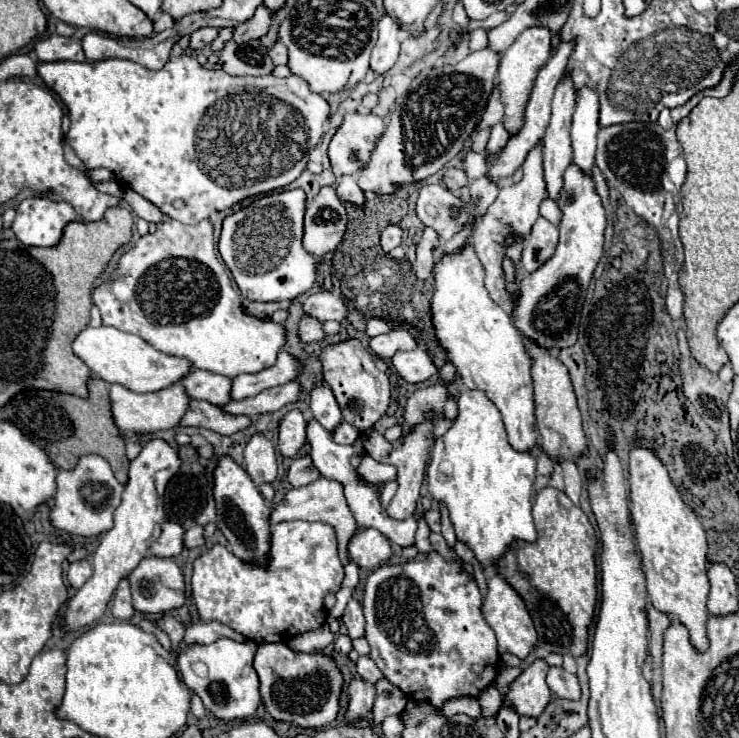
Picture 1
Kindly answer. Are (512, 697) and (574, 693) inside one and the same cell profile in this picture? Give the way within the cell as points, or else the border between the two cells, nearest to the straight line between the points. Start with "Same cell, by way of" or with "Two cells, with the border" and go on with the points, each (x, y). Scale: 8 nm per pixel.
Two cells, with the border (551, 666), (546, 677), (546, 683), (548, 684), (550, 691), (552, 692), (553, 698)

